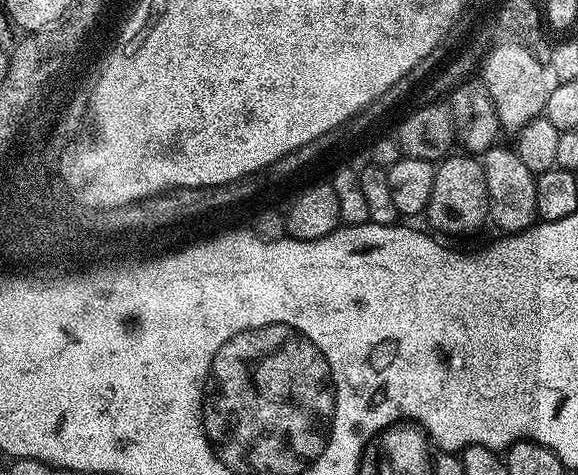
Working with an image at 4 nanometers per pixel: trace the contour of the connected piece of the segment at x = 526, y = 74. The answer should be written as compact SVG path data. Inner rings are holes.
M521 43L518 47L495 44L484 58L484 76L482 83L492 98L493 106L500 119L501 127L515 132L530 120L541 117L548 99L550 78L546 66L531 54L529 47Z

